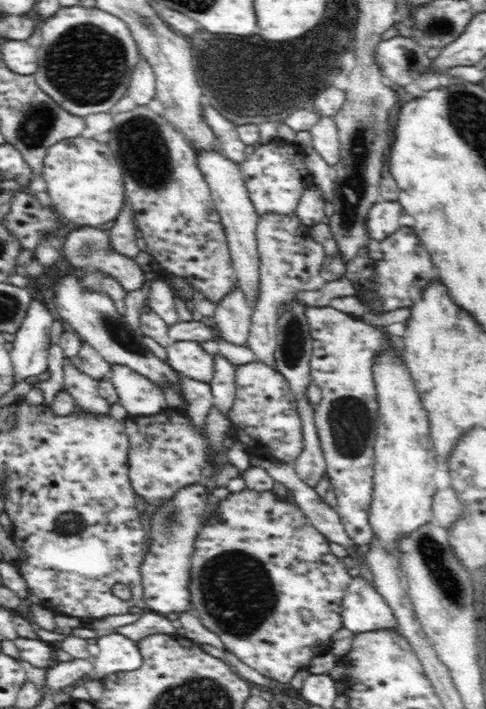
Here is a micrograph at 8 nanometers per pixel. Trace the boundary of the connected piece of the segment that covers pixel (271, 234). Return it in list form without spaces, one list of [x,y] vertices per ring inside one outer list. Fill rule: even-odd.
[[[264,214],[259,216],[256,230],[257,251],[259,252],[259,297],[253,306],[251,328],[247,346],[258,357],[258,362],[267,364],[277,370],[275,352],[277,349],[277,320],[279,310],[286,300],[298,295],[301,286],[310,278],[322,272],[324,258],[327,256],[324,247],[314,241],[310,228],[296,214]]]

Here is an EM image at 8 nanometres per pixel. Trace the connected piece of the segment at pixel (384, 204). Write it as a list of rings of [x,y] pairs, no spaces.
[[[380,200],[374,204],[368,210],[368,218],[366,218],[366,231],[370,239],[382,241],[397,232],[401,228],[402,214],[403,208],[396,201]]]

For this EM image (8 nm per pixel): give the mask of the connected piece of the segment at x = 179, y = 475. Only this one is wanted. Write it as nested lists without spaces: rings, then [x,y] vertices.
[[[170,407],[157,416],[142,416],[131,418],[126,416],[125,431],[127,440],[172,440],[172,442],[130,442],[130,448],[134,450],[134,456],[127,456],[130,460],[130,482],[135,494],[146,500],[158,500],[166,497],[166,492],[174,494],[174,488],[183,487],[186,484],[203,482],[201,469],[209,466],[205,460],[207,453],[207,440],[205,428],[197,430],[187,415],[182,411]]]

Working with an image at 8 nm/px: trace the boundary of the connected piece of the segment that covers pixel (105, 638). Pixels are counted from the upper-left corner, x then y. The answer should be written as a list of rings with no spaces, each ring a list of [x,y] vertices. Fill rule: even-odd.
[[[101,633],[97,637],[99,652],[92,657],[91,680],[103,680],[109,674],[136,670],[142,666],[142,655],[136,641],[120,633]]]

